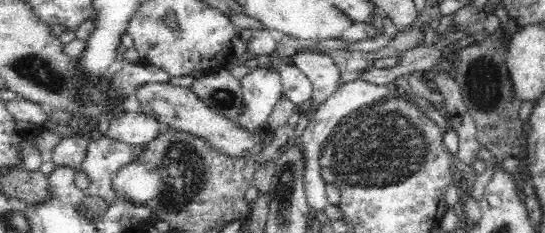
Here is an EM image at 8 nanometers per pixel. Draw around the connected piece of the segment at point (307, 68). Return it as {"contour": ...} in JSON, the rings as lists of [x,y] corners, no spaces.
{"contour":[[[301,51],[288,58],[304,72],[312,84],[311,108],[316,109],[340,86],[340,72],[335,61],[319,51]]]}

